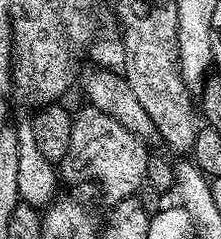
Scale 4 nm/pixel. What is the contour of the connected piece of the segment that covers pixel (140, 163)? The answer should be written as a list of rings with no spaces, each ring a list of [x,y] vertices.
[[[86,104],[84,108],[75,113],[73,117],[69,154],[64,161],[60,162],[60,172],[69,173],[73,181],[94,181],[101,188],[102,195],[107,199],[106,202],[109,203],[134,196],[145,185],[145,172],[151,156],[150,150],[145,150],[148,149],[146,142],[131,131],[127,131],[127,127],[120,125],[114,117],[108,117],[106,113],[96,109],[93,105]]]

